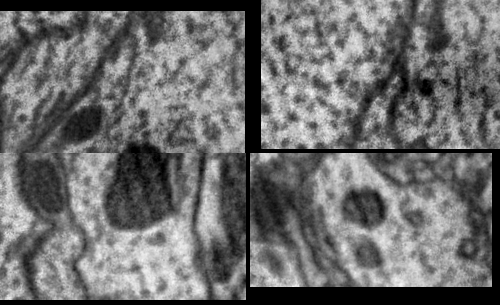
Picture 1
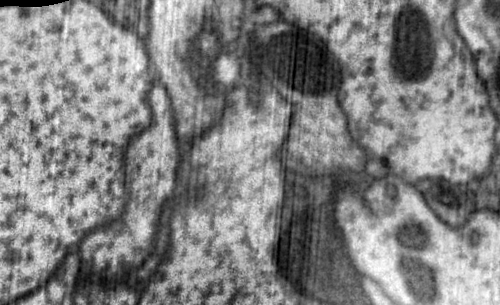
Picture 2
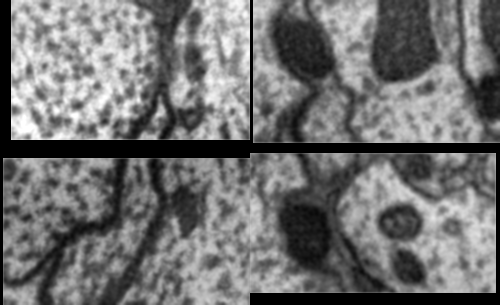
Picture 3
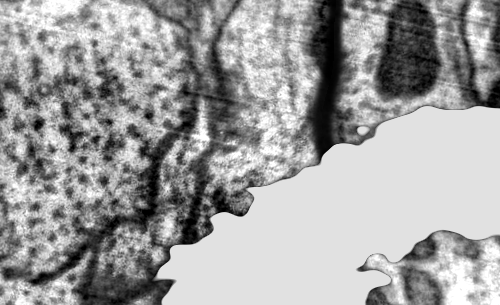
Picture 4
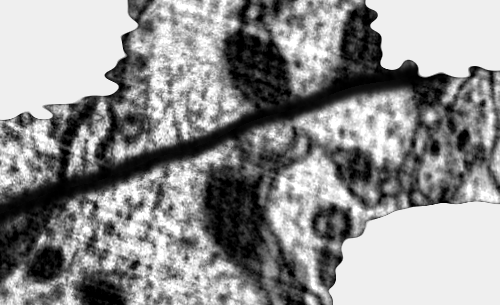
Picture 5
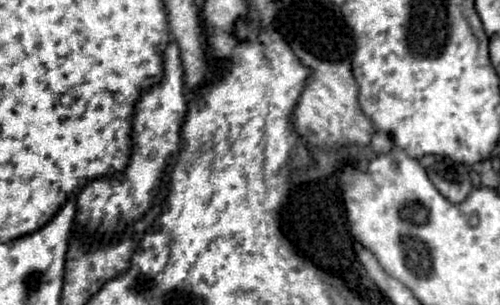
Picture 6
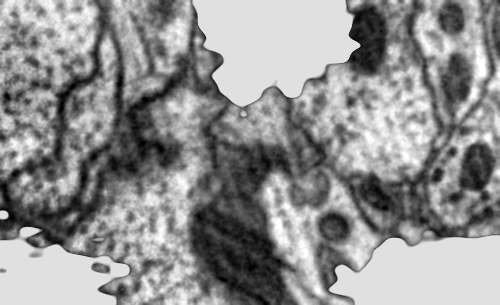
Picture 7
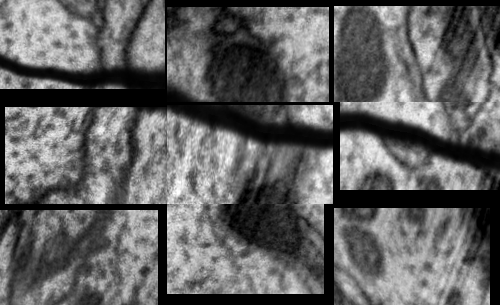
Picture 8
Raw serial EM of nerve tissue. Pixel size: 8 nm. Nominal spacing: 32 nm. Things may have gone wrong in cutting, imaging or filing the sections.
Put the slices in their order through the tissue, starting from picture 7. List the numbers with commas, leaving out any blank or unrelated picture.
7, 2, 6, 8, 4, 5, 3, 1

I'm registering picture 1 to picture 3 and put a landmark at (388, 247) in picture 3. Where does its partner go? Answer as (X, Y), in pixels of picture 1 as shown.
(349, 230)

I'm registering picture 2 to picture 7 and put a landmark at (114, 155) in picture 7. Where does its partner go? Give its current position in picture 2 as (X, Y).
(181, 198)

